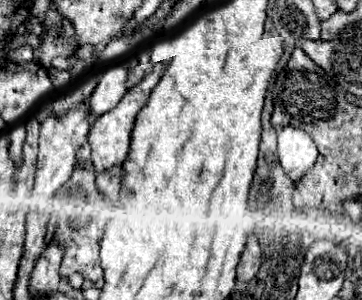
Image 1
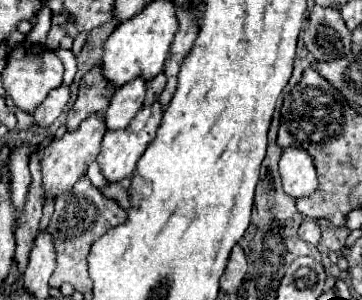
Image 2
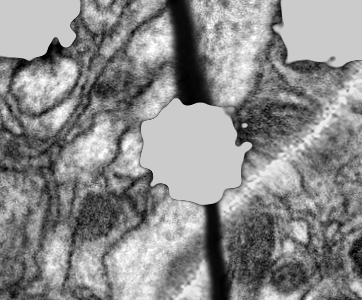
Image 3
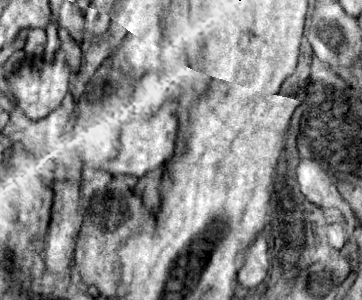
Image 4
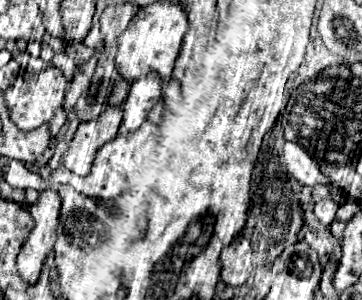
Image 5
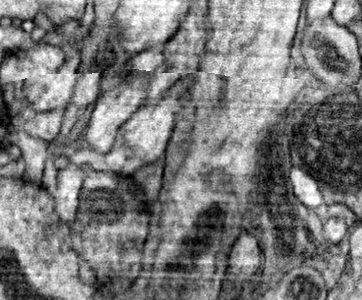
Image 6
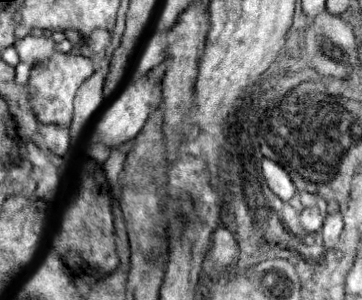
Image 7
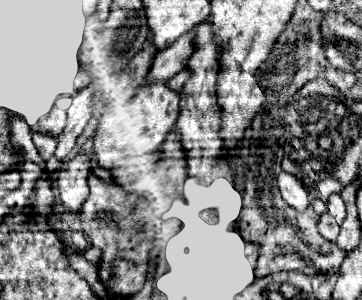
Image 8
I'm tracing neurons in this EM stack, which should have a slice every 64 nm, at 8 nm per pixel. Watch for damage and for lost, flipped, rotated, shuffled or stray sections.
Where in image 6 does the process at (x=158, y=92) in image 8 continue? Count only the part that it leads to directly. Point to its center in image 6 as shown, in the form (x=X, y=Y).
(x=143, y=140)

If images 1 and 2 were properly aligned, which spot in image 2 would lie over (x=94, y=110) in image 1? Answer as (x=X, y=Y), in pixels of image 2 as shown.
(x=102, y=131)

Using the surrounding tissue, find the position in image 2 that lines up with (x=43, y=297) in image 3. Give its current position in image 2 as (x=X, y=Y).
(x=28, y=294)

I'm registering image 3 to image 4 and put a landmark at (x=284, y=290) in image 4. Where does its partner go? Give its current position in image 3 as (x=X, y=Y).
(x=247, y=286)

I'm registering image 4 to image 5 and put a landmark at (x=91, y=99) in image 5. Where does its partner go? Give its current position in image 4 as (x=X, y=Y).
(x=100, y=90)

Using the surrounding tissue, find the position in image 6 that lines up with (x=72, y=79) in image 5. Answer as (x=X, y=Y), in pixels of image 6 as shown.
(x=65, y=57)

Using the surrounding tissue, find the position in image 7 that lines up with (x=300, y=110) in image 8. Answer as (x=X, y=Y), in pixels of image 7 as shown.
(x=289, y=115)

